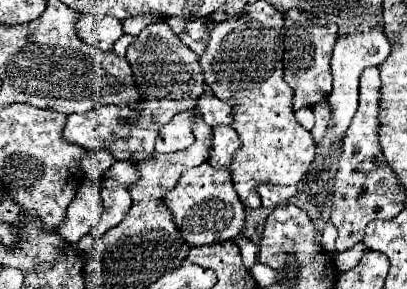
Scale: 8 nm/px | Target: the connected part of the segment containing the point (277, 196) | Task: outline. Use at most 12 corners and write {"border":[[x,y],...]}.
{"border":[[259,186],[265,208],[277,208],[297,194],[297,186]]}

